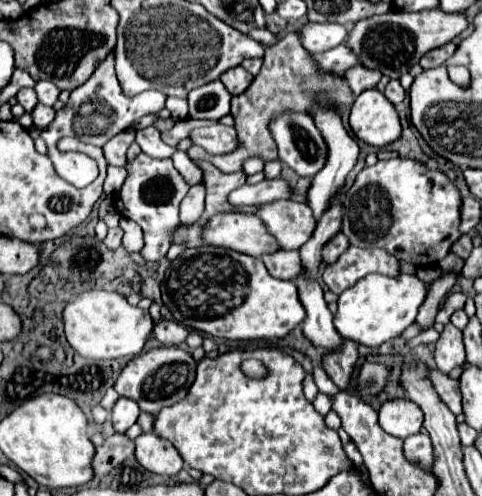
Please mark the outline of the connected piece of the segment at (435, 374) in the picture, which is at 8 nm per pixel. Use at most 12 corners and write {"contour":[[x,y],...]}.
{"contour":[[429,369],[429,377],[451,413],[461,413],[459,381]]}

